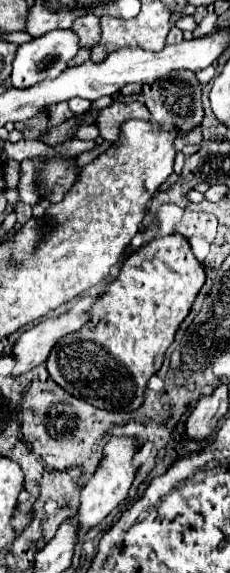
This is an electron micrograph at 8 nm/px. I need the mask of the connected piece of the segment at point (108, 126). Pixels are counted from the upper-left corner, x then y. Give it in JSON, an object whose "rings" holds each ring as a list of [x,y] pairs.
{"rings":[[[113,101],[109,107],[99,111],[99,117],[97,117],[95,125],[99,127],[101,137],[105,141],[117,141],[121,123],[125,123],[129,119],[149,121],[149,111],[145,109],[145,105],[141,101],[133,101],[133,103]]]}

